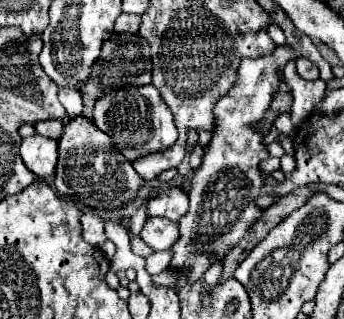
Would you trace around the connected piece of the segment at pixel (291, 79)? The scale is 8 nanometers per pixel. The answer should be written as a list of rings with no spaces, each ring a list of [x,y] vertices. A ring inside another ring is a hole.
[[[289,61],[288,65],[284,67],[284,77],[286,77],[286,83],[292,87],[292,95],[294,95],[292,123],[296,127],[300,127],[304,123],[304,119],[312,113],[316,103],[326,97],[328,85],[322,79],[316,79],[316,81],[302,79],[296,73],[295,61]]]

